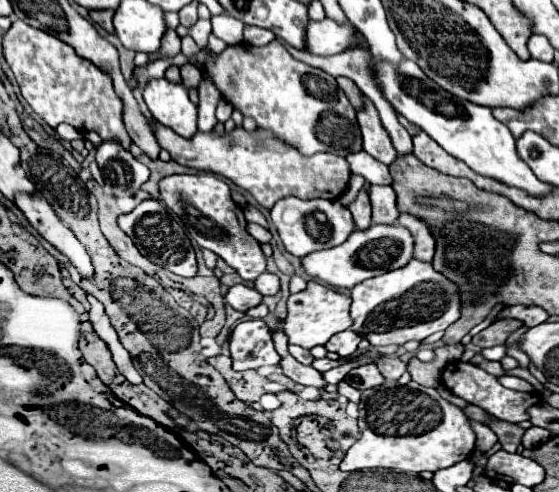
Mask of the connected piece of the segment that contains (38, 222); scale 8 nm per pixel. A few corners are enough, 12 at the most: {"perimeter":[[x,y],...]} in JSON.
{"perimeter":[[42,194],[16,196],[16,206],[82,278],[94,268],[86,248]]}

